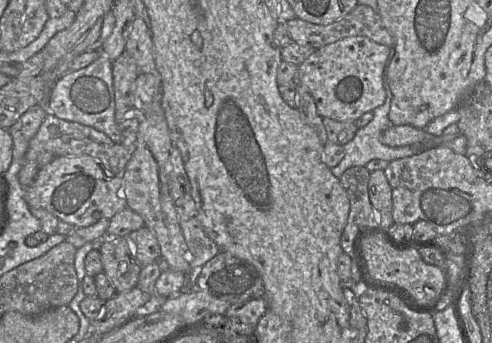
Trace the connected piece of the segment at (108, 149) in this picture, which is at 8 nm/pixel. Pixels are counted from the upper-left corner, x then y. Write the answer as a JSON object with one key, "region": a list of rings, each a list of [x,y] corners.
{"region":[[[48,113],[36,135],[30,140],[18,179],[23,187],[33,184],[38,173],[38,157],[42,152],[51,152],[56,157],[88,155],[100,163],[106,171],[121,175],[132,156],[132,150],[122,144],[114,143],[106,134],[92,127],[76,122],[66,121]]]}

